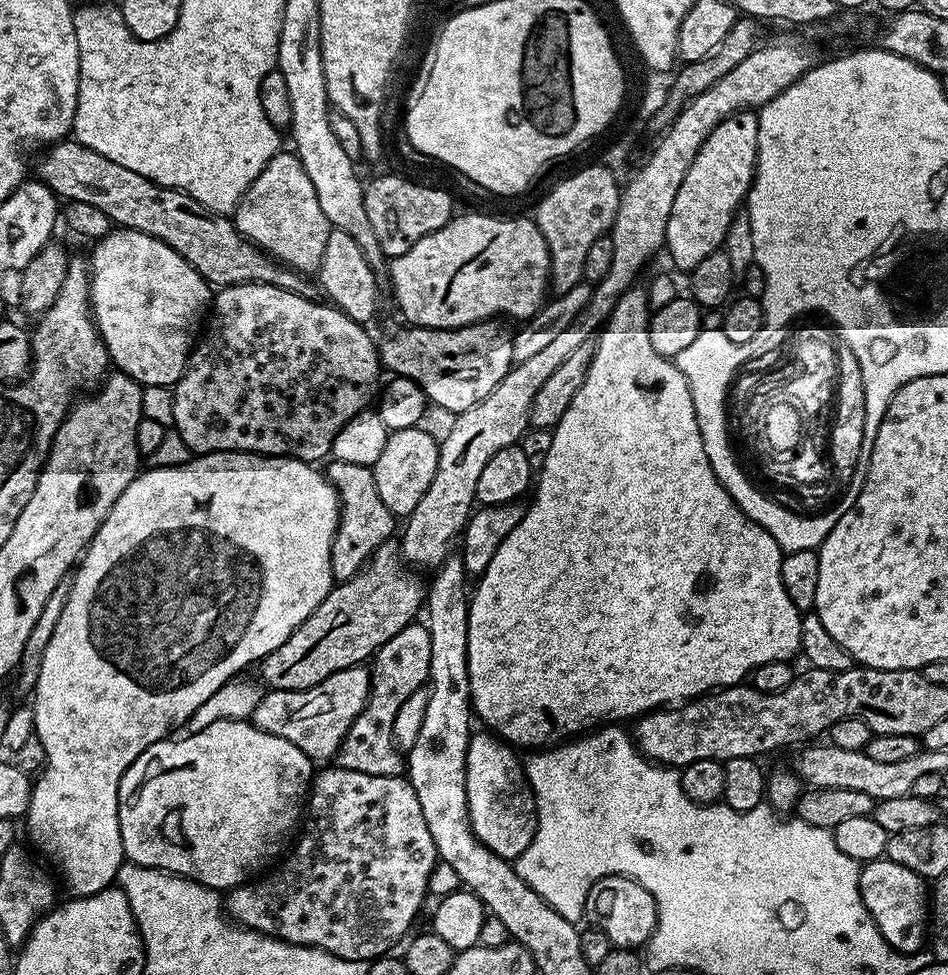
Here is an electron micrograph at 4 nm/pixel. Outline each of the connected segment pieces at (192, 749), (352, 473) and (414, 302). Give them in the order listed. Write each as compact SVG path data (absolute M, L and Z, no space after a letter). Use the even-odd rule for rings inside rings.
M247 719L244 720L212 720L201 732L192 732L181 740L165 738L150 746L142 754L138 754L136 761L126 770L118 790L118 826L122 834L124 855L131 863L157 868L163 872L173 872L176 876L185 876L187 880L197 880L207 888L231 890L249 883L263 864L271 865L285 851L286 845L293 839L301 823L306 793L314 775L314 764L306 754L302 754L302 750L298 750L298 746L294 746L294 742L286 742L286 738L278 738L266 730L257 728Z
M332 460L329 465L326 475L340 499L340 524L334 534L330 566L333 581L343 582L351 580L367 565L378 546L382 546L382 542L393 539L398 520L386 506L386 502L382 502L382 494L378 494L378 482L374 478L372 468L353 466L350 462L341 460Z
M468 212L465 216L453 215L446 226L442 226L438 230L434 230L434 234L426 234L426 238L414 242L414 246L410 246L410 250L406 250L406 254L391 257L386 276L387 279L392 279L392 292L396 295L396 304L400 307L401 314L408 319L405 321L409 325L418 328L461 328L467 324L478 324L482 320L501 318L500 316L513 316L514 319L520 320L516 322L527 321L528 317L533 316L545 303L544 291L547 293L550 288L549 266L550 258L548 257L546 238L542 238L535 219L523 220L520 216L512 216L509 220L499 220L496 216L483 216L480 212Z

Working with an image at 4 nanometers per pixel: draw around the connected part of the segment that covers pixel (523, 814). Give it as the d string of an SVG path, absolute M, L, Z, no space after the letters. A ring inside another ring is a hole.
M488 730L469 735L466 754L466 798L468 817L474 834L494 854L514 862L530 846L536 833L536 797L532 795L532 785L528 783L525 765L519 760L517 749Z

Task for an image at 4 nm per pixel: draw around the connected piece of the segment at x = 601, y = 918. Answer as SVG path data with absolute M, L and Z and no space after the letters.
M603 876L590 886L584 903L585 921L591 927L604 932L609 945L616 950L636 950L647 945L656 929L656 903L654 898L637 880L629 876Z

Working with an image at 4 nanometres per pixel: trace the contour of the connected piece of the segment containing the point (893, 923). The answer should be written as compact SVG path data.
M887 858L869 860L860 870L860 893L866 910L874 918L882 938L890 947L905 954L916 954L926 944L926 887L914 870L898 866Z

